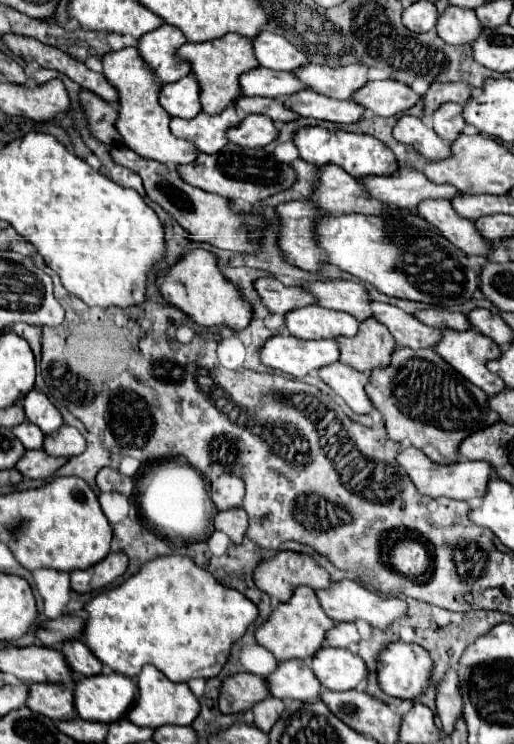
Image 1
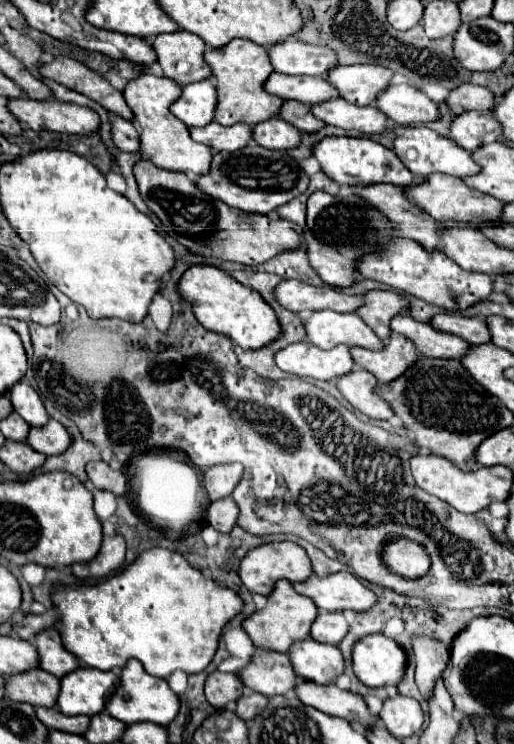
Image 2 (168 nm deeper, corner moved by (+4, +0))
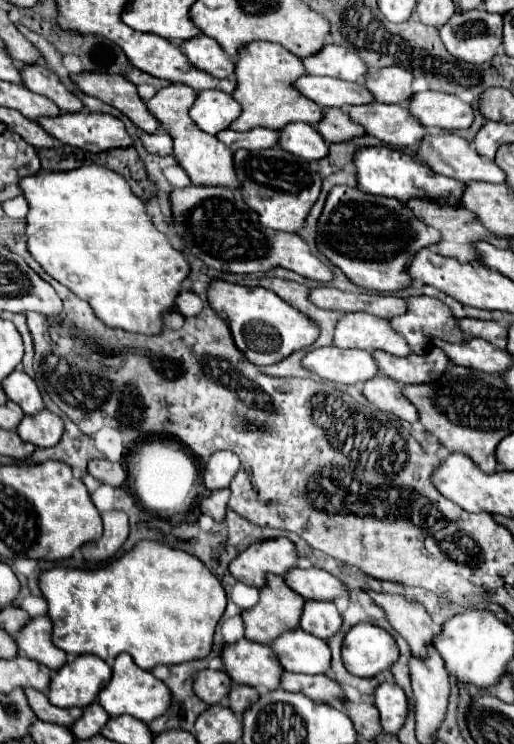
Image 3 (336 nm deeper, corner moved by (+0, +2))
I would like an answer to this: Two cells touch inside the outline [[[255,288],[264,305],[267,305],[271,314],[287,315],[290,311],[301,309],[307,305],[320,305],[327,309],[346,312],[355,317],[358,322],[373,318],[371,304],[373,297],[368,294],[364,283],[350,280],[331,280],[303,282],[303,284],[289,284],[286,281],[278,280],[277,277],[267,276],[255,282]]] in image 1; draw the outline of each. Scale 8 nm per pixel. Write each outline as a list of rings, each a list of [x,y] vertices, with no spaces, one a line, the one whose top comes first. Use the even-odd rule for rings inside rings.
[[[274,276],[258,279],[255,288],[271,314],[285,316],[295,309],[317,304],[316,296],[302,288],[301,284],[289,284]]]
[[[361,281],[303,282],[301,287],[316,296],[317,305],[346,312],[355,317],[358,322],[373,318],[371,304],[374,300]]]

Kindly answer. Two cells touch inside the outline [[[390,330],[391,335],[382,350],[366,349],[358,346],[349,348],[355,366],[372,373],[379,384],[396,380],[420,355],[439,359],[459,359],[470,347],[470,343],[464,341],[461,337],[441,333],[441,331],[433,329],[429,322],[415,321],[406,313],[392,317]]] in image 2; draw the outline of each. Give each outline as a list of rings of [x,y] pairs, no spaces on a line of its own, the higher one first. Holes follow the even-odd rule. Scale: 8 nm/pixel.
[[[406,313],[392,317],[390,330],[412,341],[421,356],[459,359],[470,347],[470,343],[461,337],[441,333],[441,331],[433,329],[429,322],[415,321]]]
[[[391,332],[382,350],[354,346],[349,351],[355,366],[372,373],[379,384],[396,380],[420,356],[414,343],[396,332]]]

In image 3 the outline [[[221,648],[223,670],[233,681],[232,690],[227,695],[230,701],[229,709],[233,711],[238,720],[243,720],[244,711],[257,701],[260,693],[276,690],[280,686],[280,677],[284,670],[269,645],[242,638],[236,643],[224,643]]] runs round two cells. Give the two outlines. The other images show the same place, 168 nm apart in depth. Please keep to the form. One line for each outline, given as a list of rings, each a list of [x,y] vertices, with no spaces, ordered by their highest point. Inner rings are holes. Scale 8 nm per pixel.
[[[242,638],[236,643],[224,643],[221,648],[220,657],[224,661],[223,670],[232,679],[233,684],[249,685],[257,689],[259,693],[276,690],[280,686],[280,677],[284,670],[269,645]]]
[[[233,684],[232,690],[228,693],[229,709],[233,711],[238,720],[243,720],[244,711],[253,705],[259,698],[257,689],[249,685]]]

